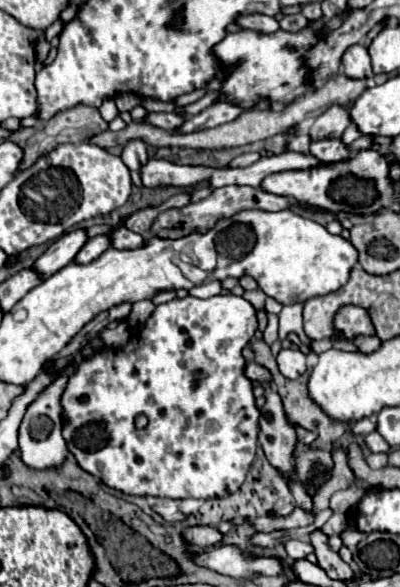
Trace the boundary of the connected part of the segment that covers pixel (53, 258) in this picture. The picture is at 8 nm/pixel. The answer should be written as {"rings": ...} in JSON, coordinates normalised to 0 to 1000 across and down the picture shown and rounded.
{"rings":[[[178,394],[178,397],[163,397],[158,404],[148,404],[143,411],[133,411],[123,417],[123,424],[98,438],[88,441],[88,448],[78,451],[78,458],[103,472],[103,475],[118,475],[128,472],[133,465],[143,465],[148,458],[158,458],[163,451],[173,451],[193,428],[208,421],[208,414],[218,411],[218,400],[213,394]]]}

